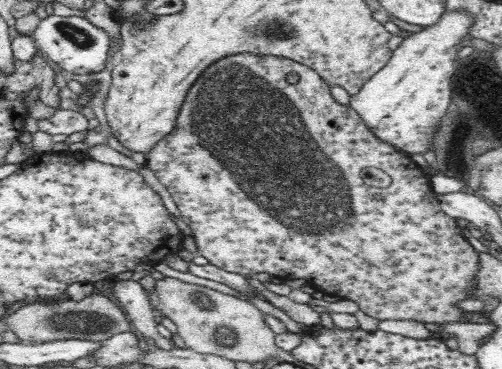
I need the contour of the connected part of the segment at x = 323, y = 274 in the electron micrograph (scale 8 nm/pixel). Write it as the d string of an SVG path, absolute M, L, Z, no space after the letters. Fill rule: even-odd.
M252 53L228 55L213 62L185 94L184 102L176 115L175 129L146 154L146 165L170 192L180 216L190 228L191 236L195 238L198 254L222 270L245 276L268 272L282 280L304 278L321 293L353 300L368 316L379 320L415 320L444 324L461 322L466 313L457 306L457 302L471 298L471 290L475 287L473 278L479 269L478 252L464 239L461 229L456 225L456 219L441 209L440 201L431 188L432 176L424 172L412 160L411 155L376 138L351 105L336 102L331 86L312 67L286 57ZM292 72L298 74L298 82L295 84L286 81L286 76ZM368 166L386 172L392 179L392 184L388 188L375 188L365 184L360 171Z

